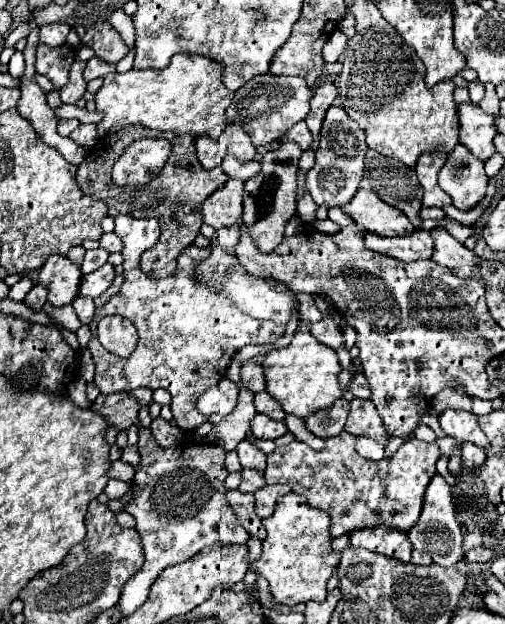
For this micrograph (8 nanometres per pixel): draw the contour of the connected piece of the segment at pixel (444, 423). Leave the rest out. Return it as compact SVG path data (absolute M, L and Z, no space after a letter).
M445 409L439 415L439 425L441 425L443 433L455 437L459 443L469 441L469 443L475 443L483 449L489 449L489 441L477 423L477 415L471 411Z

